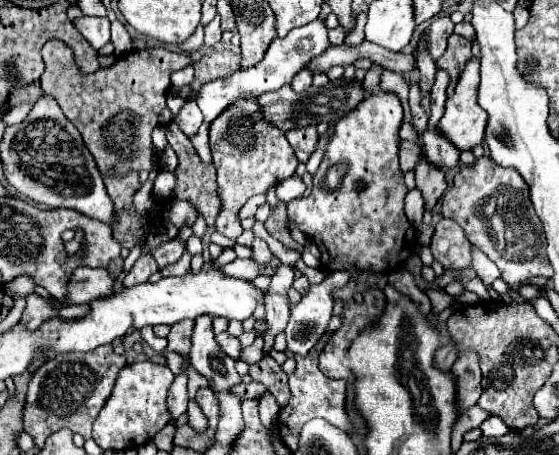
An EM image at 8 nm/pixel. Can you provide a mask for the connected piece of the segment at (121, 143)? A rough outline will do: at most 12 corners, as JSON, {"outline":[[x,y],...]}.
{"outline":[[43,45],[41,87],[99,173],[157,171],[173,121],[169,77],[187,53],[153,47],[83,73]]}

